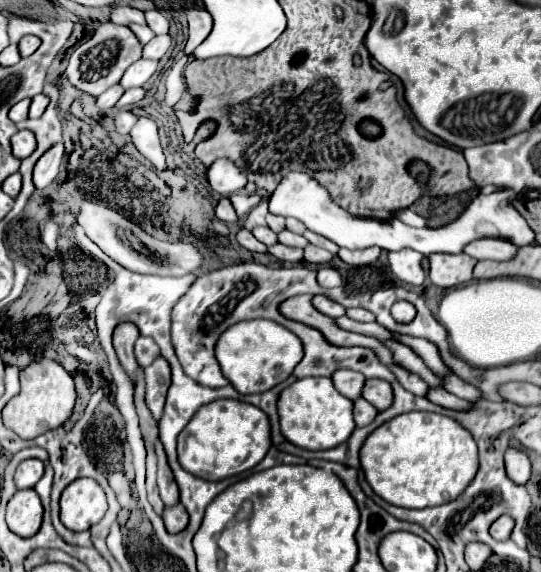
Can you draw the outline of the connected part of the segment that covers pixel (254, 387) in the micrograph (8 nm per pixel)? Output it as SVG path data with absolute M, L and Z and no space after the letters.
M241 320L229 326L217 340L215 358L223 376L231 382L233 388L241 394L257 394L273 388L275 384L283 382L291 376L293 368L301 362L303 348L301 340L273 320Z

